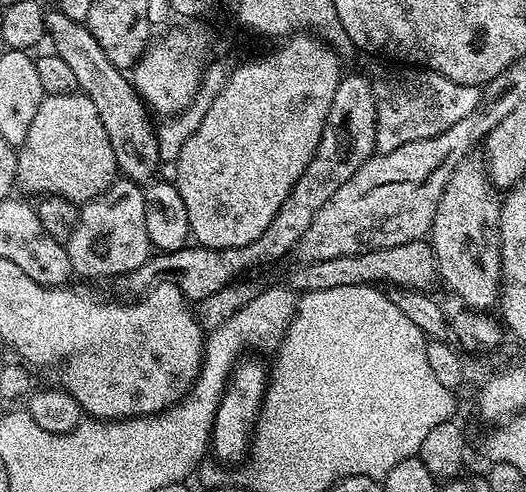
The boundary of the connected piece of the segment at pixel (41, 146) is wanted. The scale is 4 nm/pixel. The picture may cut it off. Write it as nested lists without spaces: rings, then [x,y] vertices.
[[[80,91],[55,92],[46,95],[35,118],[27,138],[20,144],[17,152],[17,184],[29,192],[47,196],[62,196],[74,202],[88,202],[107,191],[114,180],[118,179],[119,169],[111,138],[103,126],[103,113],[94,97],[80,96]]]

